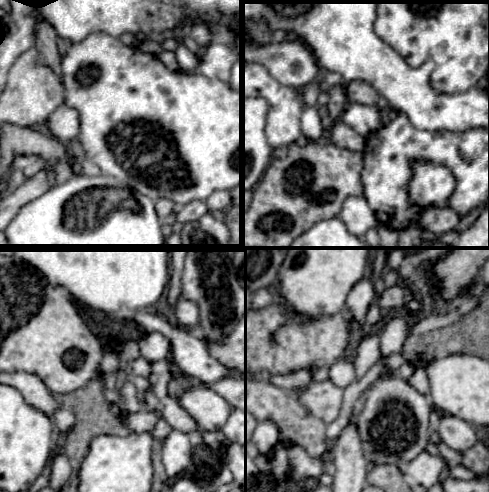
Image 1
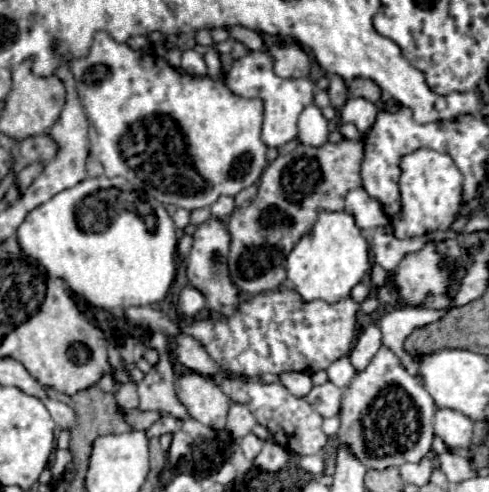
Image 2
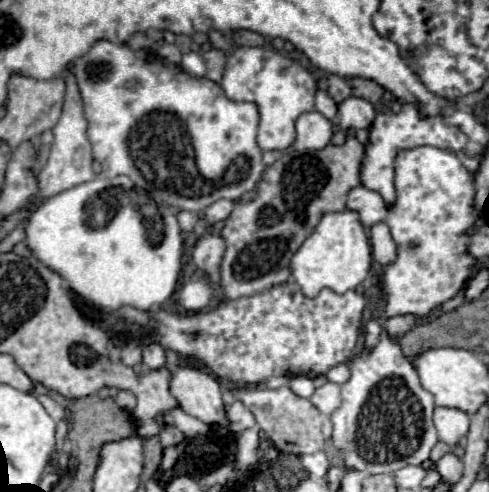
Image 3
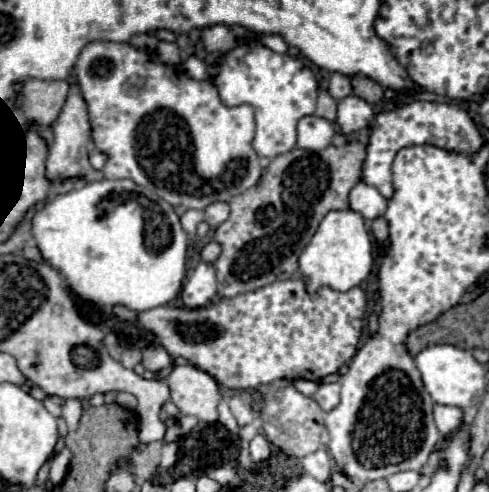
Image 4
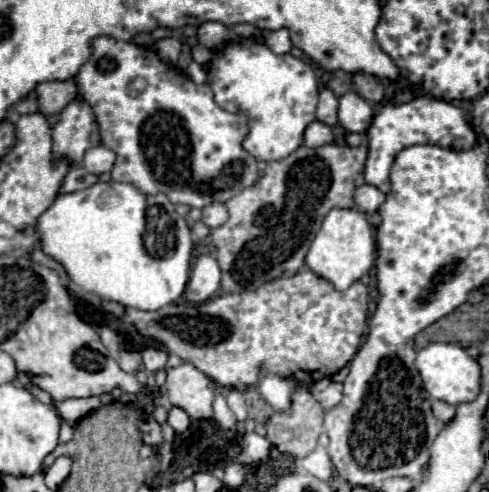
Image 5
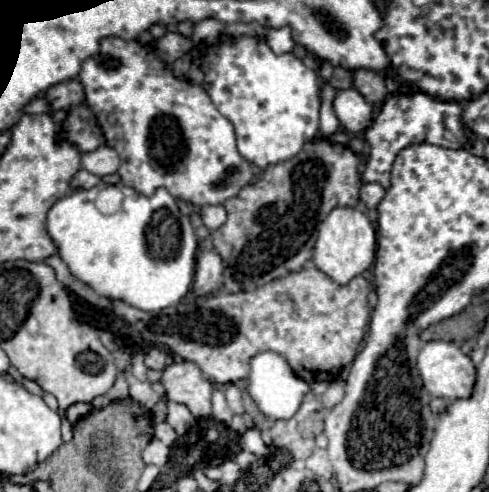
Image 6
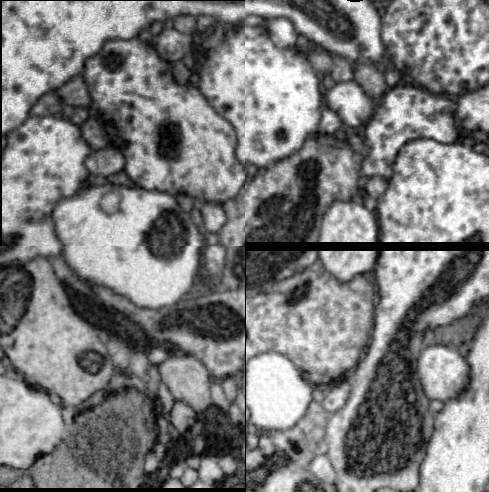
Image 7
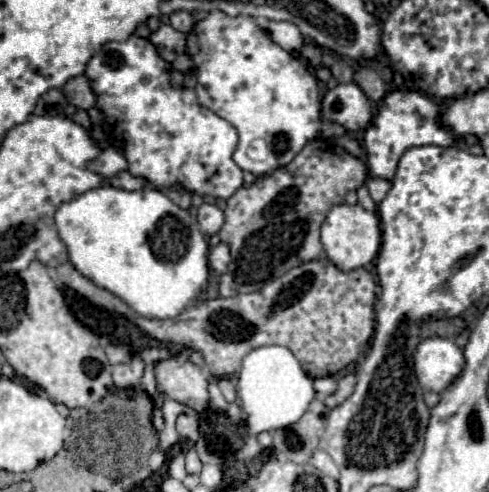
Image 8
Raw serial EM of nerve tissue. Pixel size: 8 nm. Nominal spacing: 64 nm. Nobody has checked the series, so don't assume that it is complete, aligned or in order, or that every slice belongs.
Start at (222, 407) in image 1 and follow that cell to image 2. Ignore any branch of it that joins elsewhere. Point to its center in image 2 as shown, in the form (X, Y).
(206, 402)

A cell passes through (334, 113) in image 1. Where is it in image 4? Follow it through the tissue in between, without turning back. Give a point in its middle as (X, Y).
(340, 87)

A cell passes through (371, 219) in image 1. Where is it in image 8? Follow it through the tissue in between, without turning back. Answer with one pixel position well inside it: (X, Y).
(379, 188)

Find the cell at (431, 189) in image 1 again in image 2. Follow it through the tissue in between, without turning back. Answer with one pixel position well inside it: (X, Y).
(431, 184)

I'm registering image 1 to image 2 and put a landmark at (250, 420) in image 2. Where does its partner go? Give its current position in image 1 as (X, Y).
(252, 424)

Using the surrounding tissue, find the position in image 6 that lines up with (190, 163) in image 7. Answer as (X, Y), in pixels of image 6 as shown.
(189, 163)

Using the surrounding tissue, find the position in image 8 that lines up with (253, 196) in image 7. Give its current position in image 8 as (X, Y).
(253, 201)

